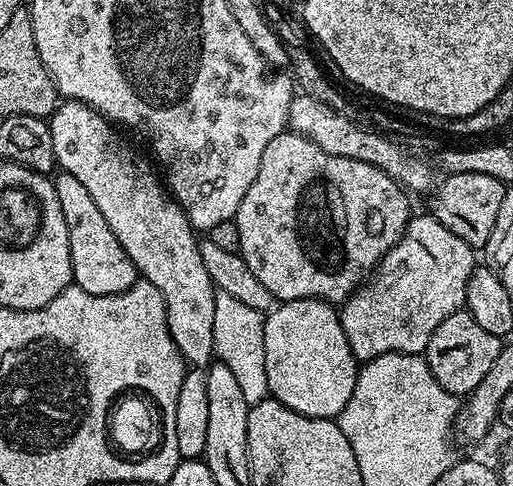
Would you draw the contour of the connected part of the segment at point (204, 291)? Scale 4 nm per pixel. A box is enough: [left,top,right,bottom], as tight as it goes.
[48,100,217,369]

